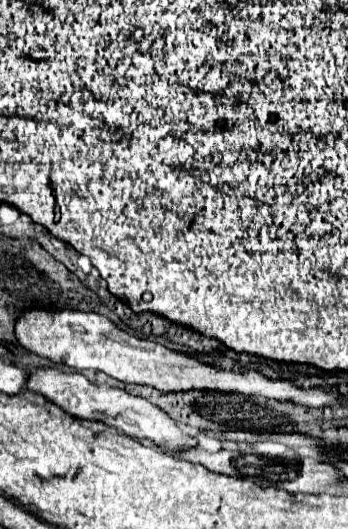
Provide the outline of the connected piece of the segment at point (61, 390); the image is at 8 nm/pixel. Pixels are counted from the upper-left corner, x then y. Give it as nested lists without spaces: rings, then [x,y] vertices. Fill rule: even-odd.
[[[37,368],[37,370],[31,370],[29,390],[37,392],[37,394],[43,394],[45,398],[49,398],[51,402],[55,402],[57,406],[61,406],[63,410],[67,410],[73,416],[109,424],[109,426],[117,428],[119,432],[137,438],[143,444],[153,444],[153,446],[161,448],[163,452],[175,454],[175,452],[181,452],[181,450],[187,450],[187,448],[197,446],[197,438],[195,436],[181,432],[181,428],[177,426],[177,422],[173,418],[169,418],[163,410],[159,410],[157,406],[153,406],[145,398],[131,396],[125,390],[111,388],[107,384],[101,384],[101,386],[91,384],[79,372],[63,374],[63,372],[53,370],[53,368]]]

